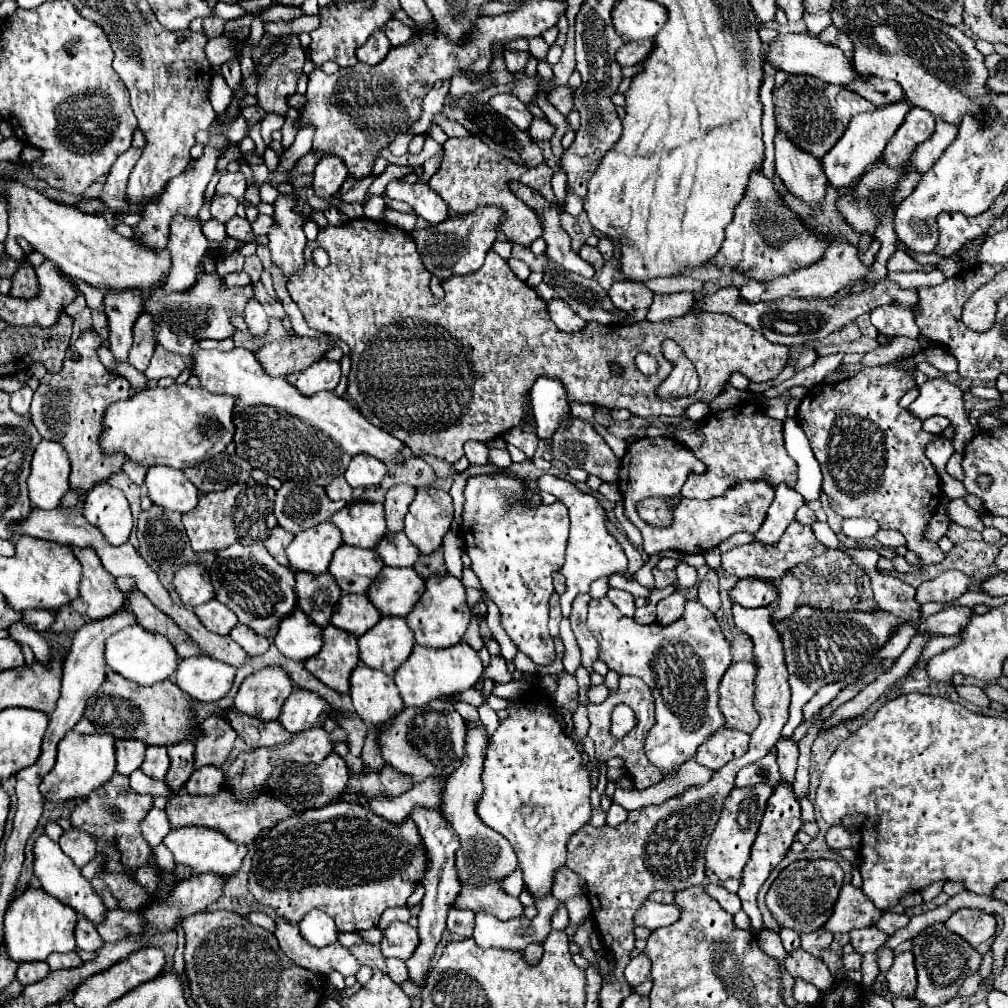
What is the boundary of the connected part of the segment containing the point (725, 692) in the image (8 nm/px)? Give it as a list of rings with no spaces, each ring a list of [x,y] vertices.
[[[732,663],[718,687],[718,709],[726,719],[726,727],[752,733],[758,727],[758,713],[754,713],[754,663]]]

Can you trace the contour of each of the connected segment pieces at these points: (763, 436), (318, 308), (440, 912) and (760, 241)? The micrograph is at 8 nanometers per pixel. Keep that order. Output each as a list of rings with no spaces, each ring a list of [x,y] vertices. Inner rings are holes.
[[[742,403],[726,411],[716,411],[704,421],[698,433],[704,437],[704,443],[698,449],[692,449],[694,457],[706,465],[704,473],[690,473],[680,495],[688,499],[712,499],[724,495],[724,491],[742,481],[764,479],[772,487],[786,483],[788,487],[796,485],[796,461],[784,449],[782,421],[764,415],[762,405]]]
[[[350,219],[348,223],[344,225],[328,225],[324,227],[318,237],[314,241],[308,241],[306,249],[304,249],[304,269],[302,273],[298,275],[292,275],[292,279],[288,281],[288,287],[290,287],[290,295],[294,299],[294,303],[300,307],[300,311],[304,313],[304,319],[306,323],[312,327],[312,329],[318,329],[322,333],[328,333],[328,335],[334,335],[338,339],[342,339],[348,347],[350,347],[350,359],[352,359],[352,369],[350,369],[350,375],[348,375],[348,395],[356,401],[360,413],[374,425],[386,429],[388,433],[392,433],[394,437],[398,437],[402,443],[406,443],[414,455],[434,455],[442,461],[448,461],[448,463],[456,463],[464,451],[464,443],[466,441],[492,441],[504,433],[508,433],[510,429],[514,427],[520,427],[526,423],[526,415],[528,411],[532,409],[530,405],[530,389],[534,385],[534,381],[538,377],[550,377],[550,379],[556,379],[564,385],[566,389],[566,399],[568,403],[572,401],[580,401],[580,403],[596,403],[596,405],[604,405],[608,409],[628,409],[632,415],[638,415],[638,417],[658,417],[658,415],[668,415],[668,417],[674,417],[674,415],[684,415],[684,409],[696,401],[712,401],[720,391],[722,387],[728,383],[730,379],[730,373],[732,371],[740,371],[742,375],[746,375],[750,381],[754,383],[762,383],[762,381],[770,381],[778,375],[778,371],[782,371],[786,359],[788,359],[788,347],[786,345],[776,345],[776,343],[770,343],[762,333],[750,329],[748,325],[740,323],[740,321],[734,321],[732,317],[726,317],[726,315],[718,315],[718,313],[694,313],[694,311],[688,311],[684,317],[678,317],[678,319],[670,319],[670,321],[664,321],[664,323],[650,323],[650,321],[640,321],[640,323],[634,323],[634,325],[602,325],[602,323],[596,323],[596,321],[590,321],[586,323],[584,329],[580,329],[578,333],[564,333],[560,331],[552,321],[550,321],[550,315],[548,315],[548,309],[546,309],[546,301],[542,297],[536,295],[536,291],[532,287],[528,287],[524,281],[520,281],[512,269],[508,267],[508,263],[496,253],[496,251],[488,251],[486,253],[486,261],[484,265],[476,271],[476,273],[468,273],[468,275],[452,275],[448,279],[444,279],[441,282],[442,289],[444,289],[444,299],[436,299],[430,291],[430,273],[424,269],[420,257],[418,257],[418,251],[416,251],[416,245],[414,245],[414,239],[400,227],[396,225],[390,225],[386,221],[372,221],[372,219]],[[316,247],[322,247],[326,249],[328,257],[330,257],[330,265],[320,269],[314,265],[314,259],[312,259],[312,251]],[[664,339],[674,339],[686,353],[686,357],[694,363],[698,375],[700,375],[700,387],[696,393],[688,395],[688,397],[680,397],[680,399],[672,399],[672,401],[660,401],[656,399],[656,385],[660,385],[670,369],[672,369],[672,363],[668,359],[664,359],[662,355],[662,341]],[[638,351],[648,351],[652,357],[656,357],[660,369],[658,373],[654,375],[642,375],[634,363],[634,357]],[[610,363],[618,363],[622,367],[624,373],[620,375],[614,375],[610,371]]]
[[[416,807],[412,811],[412,821],[418,827],[418,833],[422,837],[422,843],[426,847],[426,869],[424,869],[424,877],[422,877],[422,885],[426,889],[426,895],[420,903],[420,913],[418,913],[418,949],[414,951],[414,955],[406,961],[408,973],[414,981],[422,981],[430,959],[434,955],[434,947],[440,941],[442,931],[446,929],[446,915],[448,911],[454,907],[456,897],[460,895],[460,885],[458,885],[458,877],[454,877],[454,849],[458,849],[458,835],[454,833],[454,829],[450,829],[450,825],[446,825],[446,821],[442,821],[442,815],[438,813],[438,809],[424,809],[424,807]]]
[[[760,167],[750,175],[744,197],[734,209],[734,219],[726,227],[726,239],[720,251],[710,261],[706,261],[706,265],[730,265],[744,277],[766,283],[782,275],[790,275],[796,269],[818,263],[828,247],[830,237],[820,237],[818,233],[810,231],[808,225],[804,225],[800,217],[784,205],[780,193],[774,187],[774,181],[766,177]]]

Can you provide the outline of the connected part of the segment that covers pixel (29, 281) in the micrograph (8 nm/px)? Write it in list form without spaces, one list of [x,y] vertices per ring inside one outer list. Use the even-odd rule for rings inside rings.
[[[20,263],[18,271],[12,277],[12,289],[10,289],[12,297],[20,297],[20,299],[32,299],[38,295],[38,281],[36,281],[36,273],[34,267],[30,263]]]

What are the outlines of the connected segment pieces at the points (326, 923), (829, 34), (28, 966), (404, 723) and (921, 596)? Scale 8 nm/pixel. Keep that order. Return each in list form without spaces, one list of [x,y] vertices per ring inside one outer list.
[[[312,909],[310,913],[306,913],[306,917],[302,917],[298,927],[300,935],[314,947],[326,947],[336,943],[338,929],[334,929],[334,919],[322,911]]]
[[[830,25],[830,27],[826,27],[826,29],[818,35],[818,39],[820,39],[822,43],[826,43],[826,45],[836,45],[838,49],[842,49],[842,53],[844,53],[848,59],[852,57],[850,37],[846,37],[844,33],[838,33],[838,29],[834,29],[832,25]]]
[[[24,961],[24,963],[18,963],[18,971],[16,971],[16,977],[18,981],[22,981],[24,985],[30,985],[34,981],[40,981],[42,977],[46,977],[48,973],[48,965],[46,961]]]
[[[434,699],[428,705],[406,707],[390,723],[378,727],[378,743],[384,755],[384,761],[394,765],[400,773],[414,777],[414,783],[424,781],[430,775],[448,777],[462,763],[464,757],[464,739],[466,723],[454,711],[454,707],[442,699]]]
[[[944,571],[936,579],[926,581],[916,589],[916,601],[918,603],[928,603],[928,601],[952,603],[954,599],[966,593],[968,585],[970,585],[968,575],[960,571]]]

